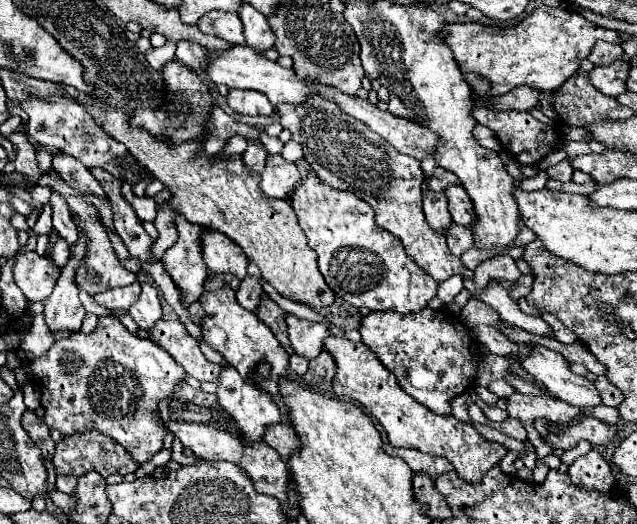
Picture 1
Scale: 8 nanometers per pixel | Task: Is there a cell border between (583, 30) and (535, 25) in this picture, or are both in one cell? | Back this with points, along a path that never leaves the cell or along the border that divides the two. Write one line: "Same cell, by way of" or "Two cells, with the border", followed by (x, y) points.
Same cell, by way of (565, 47), (535, 39)

